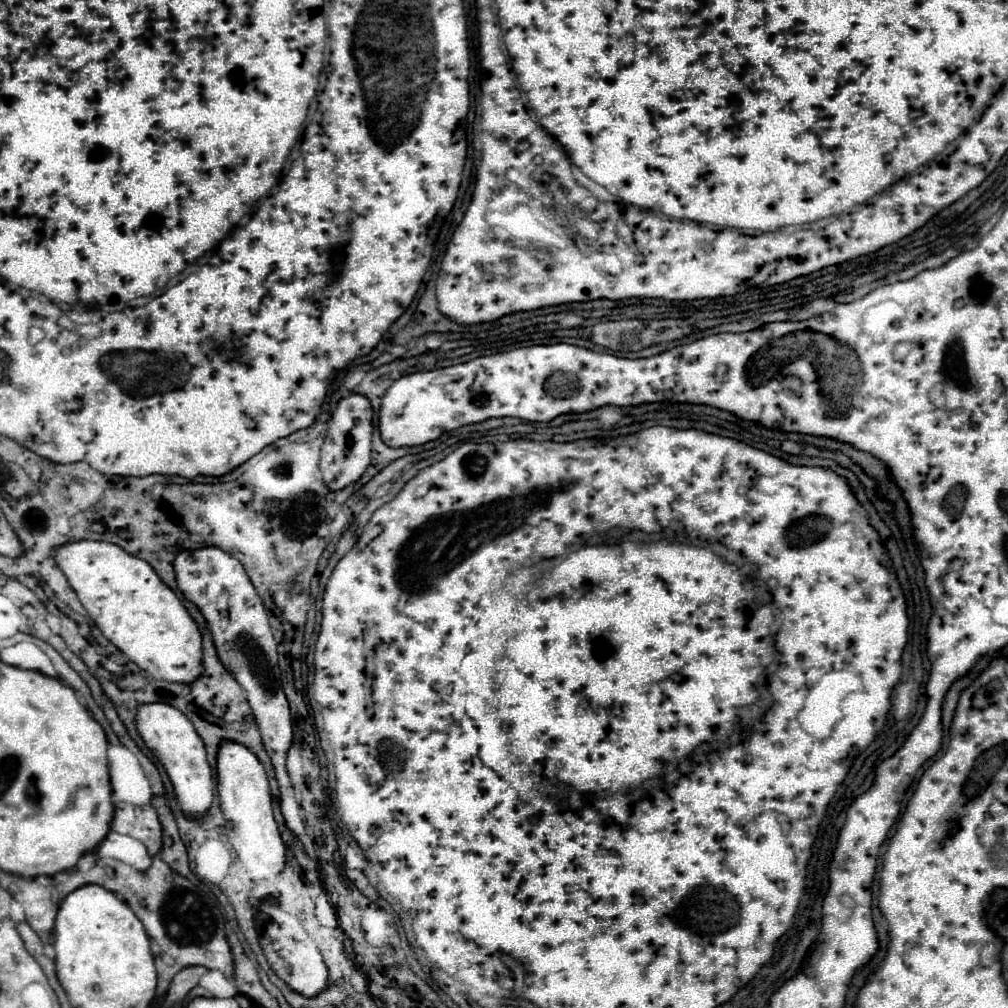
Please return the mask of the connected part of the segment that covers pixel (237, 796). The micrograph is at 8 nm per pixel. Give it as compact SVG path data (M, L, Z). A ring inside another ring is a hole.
M223 740L217 750L217 794L229 842L249 876L255 880L275 880L285 866L285 844L273 818L273 797L268 777L257 756L231 740Z

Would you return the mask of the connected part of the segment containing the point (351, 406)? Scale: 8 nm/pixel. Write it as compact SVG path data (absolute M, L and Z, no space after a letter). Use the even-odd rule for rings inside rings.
M349 394L337 404L337 410L329 420L325 442L321 446L321 464L319 464L323 472L323 482L329 490L343 490L349 484L355 484L371 464L371 432L373 432L371 418L373 418L371 404L361 394Z

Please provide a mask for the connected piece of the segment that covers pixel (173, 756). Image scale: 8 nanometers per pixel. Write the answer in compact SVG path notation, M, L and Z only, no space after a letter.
M153 702L153 704L141 704L137 708L135 724L145 746L157 756L157 760L167 770L175 788L175 796L183 806L183 812L187 816L197 816L197 818L205 816L213 802L213 788L215 788L213 772L211 766L207 764L203 742L195 732L193 724L187 720L187 716L177 708L173 708L171 704Z

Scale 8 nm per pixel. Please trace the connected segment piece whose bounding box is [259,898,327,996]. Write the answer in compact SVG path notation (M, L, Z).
M265 898L259 904L259 910L265 912L267 916L271 916L271 920L265 924L263 932L261 932L261 948L267 956L269 966L273 968L273 972L295 992L303 994L303 996L315 996L319 994L319 990L323 990L327 986L327 966L319 954L319 948L315 946L315 942L311 940L297 940L291 932L287 932L277 920L277 914L283 914L279 902L275 898Z

